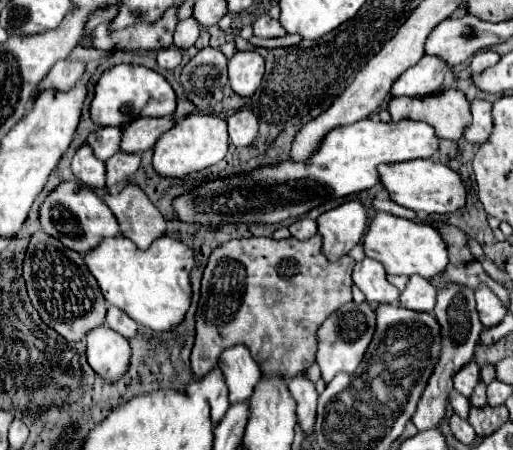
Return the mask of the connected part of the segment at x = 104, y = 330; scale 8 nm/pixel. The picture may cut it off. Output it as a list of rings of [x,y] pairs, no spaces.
[[[99,326],[87,334],[87,362],[105,380],[115,382],[127,370],[131,348],[125,336],[109,326]]]

